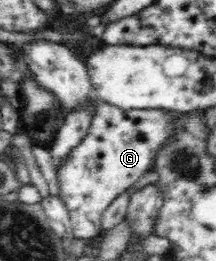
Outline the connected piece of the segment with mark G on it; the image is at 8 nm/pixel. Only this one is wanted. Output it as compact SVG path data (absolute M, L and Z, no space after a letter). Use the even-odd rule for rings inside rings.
M99 102L93 114L88 135L84 137L79 146L71 149L65 163L55 169L54 177L59 185L59 198L69 211L72 221L72 235L75 238L89 241L99 235L102 230L101 222L103 212L111 203L130 189L138 179L147 171L154 169L154 160L157 152L167 141L175 135L175 119L173 114L161 109L131 109L123 110L115 105Z

